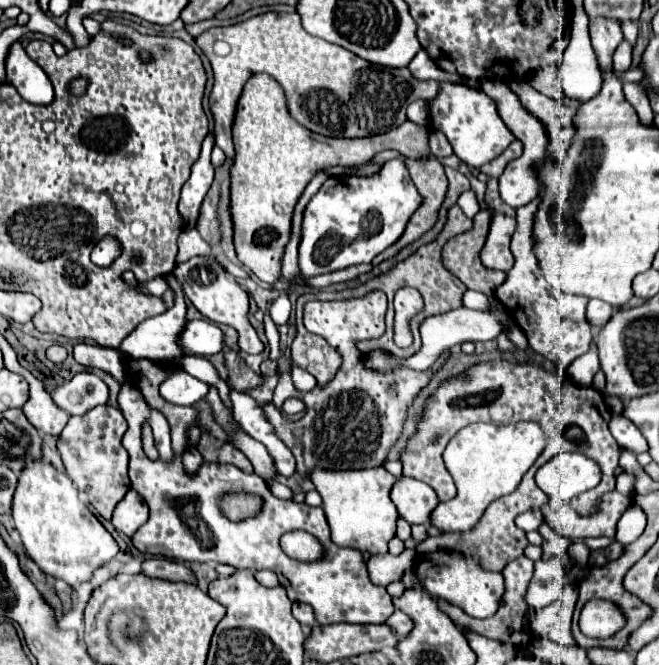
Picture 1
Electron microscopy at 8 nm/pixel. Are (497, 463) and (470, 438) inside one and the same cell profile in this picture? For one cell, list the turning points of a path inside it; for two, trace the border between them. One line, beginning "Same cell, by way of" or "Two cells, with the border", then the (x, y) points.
Same cell, by way of (485, 451)

